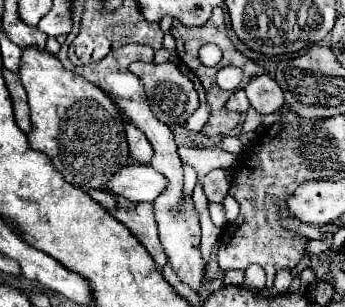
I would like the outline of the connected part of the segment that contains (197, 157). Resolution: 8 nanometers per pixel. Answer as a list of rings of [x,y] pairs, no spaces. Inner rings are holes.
[[[178,147],[177,153],[183,162],[190,163],[201,179],[210,171],[223,168],[229,169],[238,164],[238,155],[220,149],[197,149]]]

